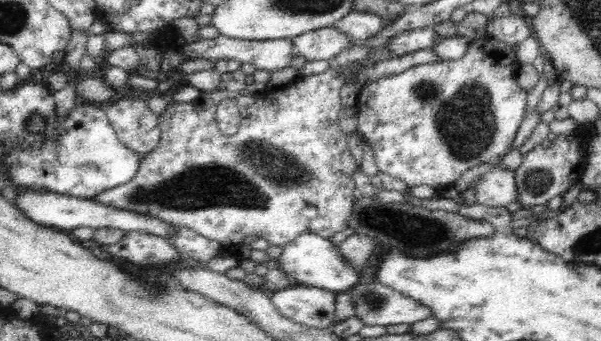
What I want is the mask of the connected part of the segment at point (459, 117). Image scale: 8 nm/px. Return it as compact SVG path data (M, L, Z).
M485 34L481 38L471 40L469 46L467 46L467 52L457 60L440 60L434 63L419 64L403 71L402 74L382 77L376 82L364 83L356 104L358 110L357 131L362 137L362 140L371 146L378 170L389 174L389 176L393 176L393 178L403 180L408 187L427 184L427 186L435 188L438 192L442 192L452 187L457 178L465 170L475 168L475 166L485 164L485 162L493 163L510 152L515 134L523 118L526 116L525 107L527 107L528 100L527 91L523 91L517 85L516 80L517 54L521 53L520 49L521 46L519 44L509 46L508 44L499 42L495 37L490 36L490 34Z

